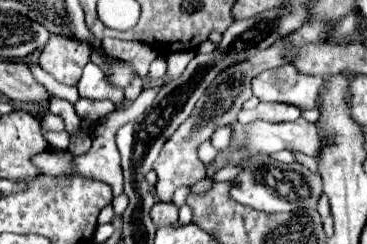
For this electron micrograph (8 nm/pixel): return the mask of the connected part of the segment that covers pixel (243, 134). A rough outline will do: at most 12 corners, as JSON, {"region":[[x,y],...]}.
{"region":[[305,118],[233,122],[227,152],[207,168],[241,164],[253,152],[317,156],[321,136]]}

